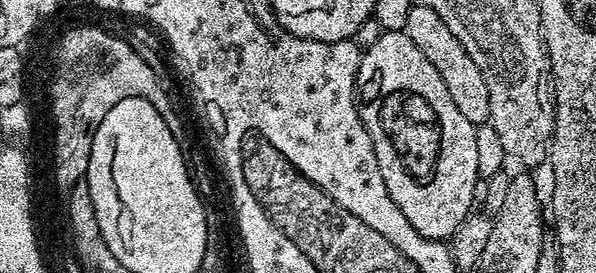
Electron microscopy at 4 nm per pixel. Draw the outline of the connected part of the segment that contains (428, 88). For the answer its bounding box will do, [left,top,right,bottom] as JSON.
[356,30,480,240]

